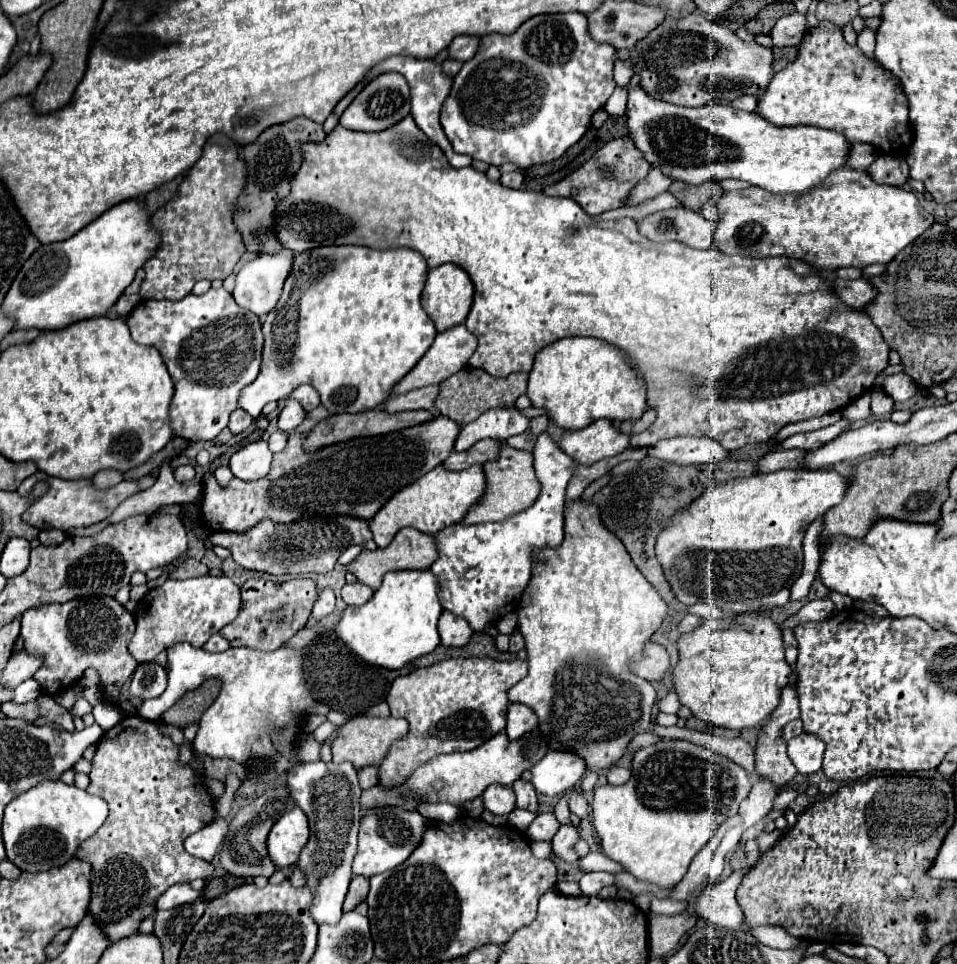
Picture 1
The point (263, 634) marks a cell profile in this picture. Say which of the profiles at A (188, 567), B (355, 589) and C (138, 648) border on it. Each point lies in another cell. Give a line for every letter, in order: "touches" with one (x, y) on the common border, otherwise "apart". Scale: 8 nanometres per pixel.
A: apart
B: apart
C: touches (238, 610)

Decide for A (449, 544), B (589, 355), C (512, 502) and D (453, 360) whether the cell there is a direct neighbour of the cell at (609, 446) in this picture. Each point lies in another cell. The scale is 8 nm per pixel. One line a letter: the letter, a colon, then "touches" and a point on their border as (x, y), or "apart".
A: touches (566, 454)
B: touches (592, 423)
C: apart
D: apart

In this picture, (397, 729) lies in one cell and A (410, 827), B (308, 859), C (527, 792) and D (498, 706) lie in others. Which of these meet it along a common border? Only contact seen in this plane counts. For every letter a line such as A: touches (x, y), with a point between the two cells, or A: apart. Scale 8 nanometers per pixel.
A: apart
B: touches (346, 761)
C: apart
D: touches (399, 739)

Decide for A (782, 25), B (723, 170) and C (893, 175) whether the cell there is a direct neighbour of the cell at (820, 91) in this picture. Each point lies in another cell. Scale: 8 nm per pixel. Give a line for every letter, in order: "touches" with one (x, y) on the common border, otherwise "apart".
A: touches (802, 35)
B: touches (805, 125)
C: touches (892, 155)

